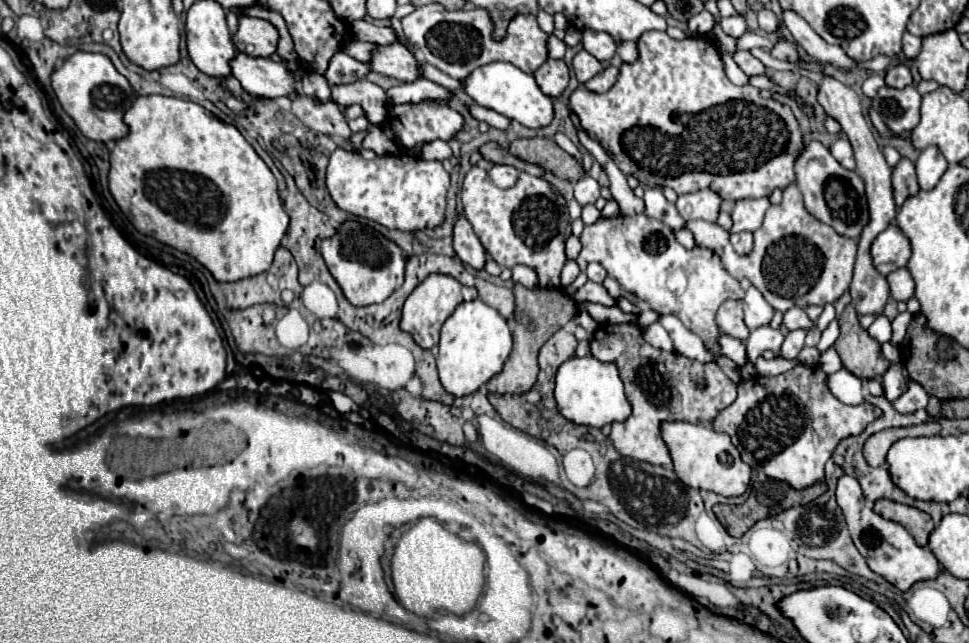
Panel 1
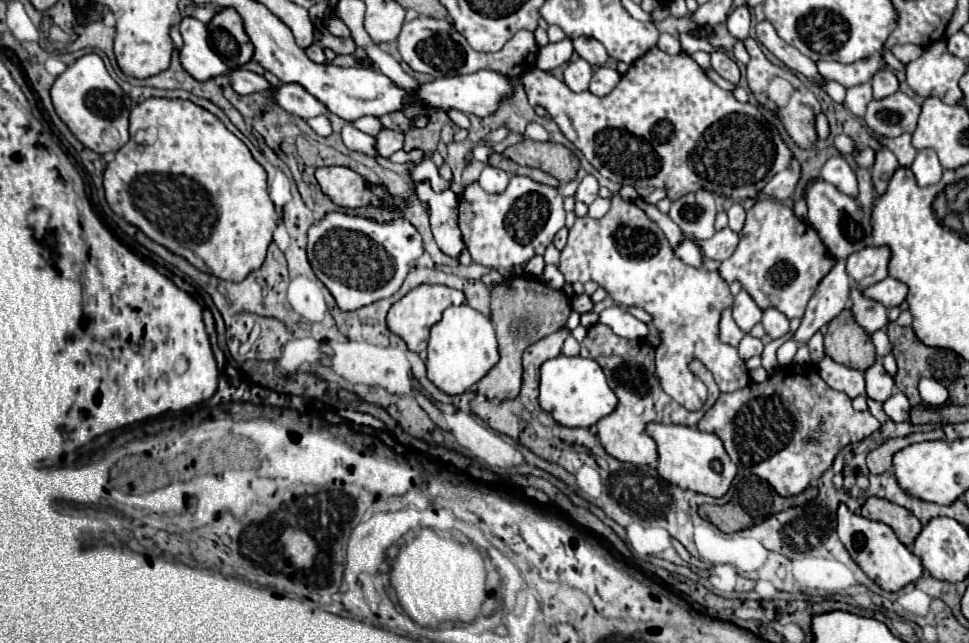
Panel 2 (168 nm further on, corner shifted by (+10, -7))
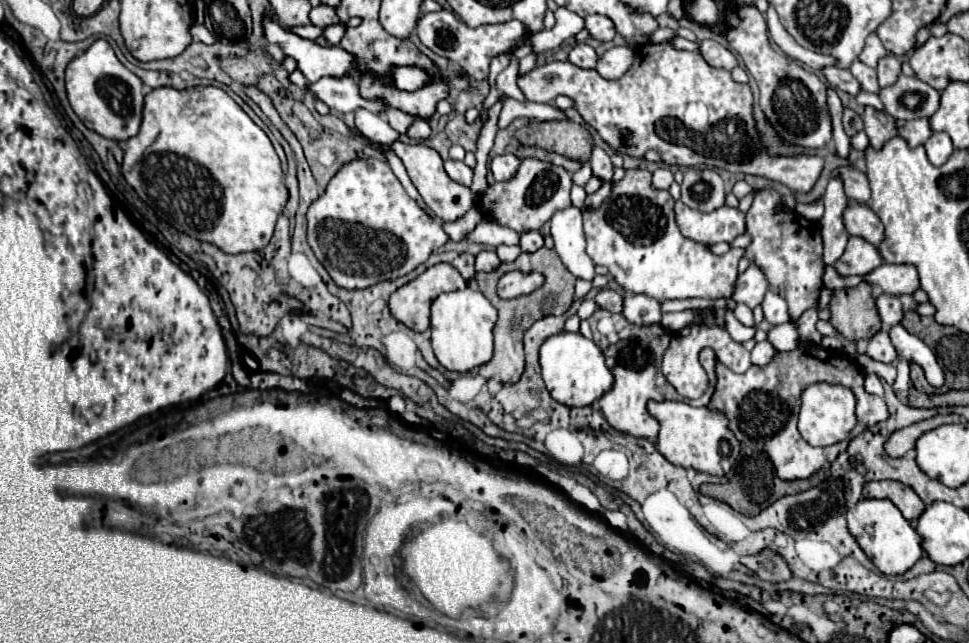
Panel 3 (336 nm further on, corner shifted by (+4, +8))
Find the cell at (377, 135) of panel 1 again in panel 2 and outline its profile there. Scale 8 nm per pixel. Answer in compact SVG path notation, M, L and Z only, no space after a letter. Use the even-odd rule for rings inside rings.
M382 129L376 135L376 149L382 157L390 157L392 153L400 151L404 147L404 133L400 131L390 131L390 129Z

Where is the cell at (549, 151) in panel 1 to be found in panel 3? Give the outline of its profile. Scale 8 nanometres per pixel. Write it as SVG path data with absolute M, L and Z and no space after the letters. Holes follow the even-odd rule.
M552 120L562 124L528 124L516 130L516 140L524 146L540 146L548 152L562 154L570 160L588 160L592 150L590 132L570 120Z

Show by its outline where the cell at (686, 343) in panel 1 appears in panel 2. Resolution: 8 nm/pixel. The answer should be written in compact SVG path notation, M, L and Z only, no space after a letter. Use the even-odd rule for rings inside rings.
M614 305L600 313L600 323L608 325L616 335L626 339L644 339L648 335L648 325L630 315L624 307Z

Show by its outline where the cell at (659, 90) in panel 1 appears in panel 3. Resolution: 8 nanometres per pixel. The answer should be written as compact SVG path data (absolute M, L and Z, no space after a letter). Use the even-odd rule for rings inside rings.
M642 44L636 50L636 58L628 72L618 80L604 80L596 70L574 68L570 62L548 62L540 68L534 68L524 78L518 78L518 86L530 102L548 102L548 96L564 94L572 98L574 108L592 126L600 138L612 148L612 152L630 158L644 158L650 162L660 162L666 166L706 166L720 168L732 174L752 174L762 176L774 182L788 186L794 192L810 192L816 178L822 172L824 160L820 156L796 154L796 156L774 156L766 154L762 148L760 132L756 130L754 108L752 108L752 90L748 84L738 84L732 80L730 72L724 68L710 66L700 54L678 50L672 44ZM690 102L702 102L708 108L708 128L694 130L684 124L684 112Z

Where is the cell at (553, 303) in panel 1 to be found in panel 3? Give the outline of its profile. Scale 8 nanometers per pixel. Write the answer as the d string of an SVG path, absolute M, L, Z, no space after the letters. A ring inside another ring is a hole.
M548 252L544 254L540 260L534 258L534 264L532 264L532 270L542 274L544 276L544 284L530 292L528 298L512 298L512 300L502 300L498 294L496 294L496 284L498 280L510 272L510 270L524 270L524 274L528 274L528 254L522 254L516 262L512 264L500 264L496 270L492 272L478 272L476 274L476 282L478 282L478 288L482 290L482 294L496 306L498 310L498 322L494 326L494 356L490 362L482 364L478 374L486 380L494 378L496 382L518 382L522 372L524 372L524 346L522 346L522 336L524 332L540 318L544 316L562 316L568 312L568 308L572 306L574 302L574 282L576 278L568 272L568 268L562 264L562 260L558 258L556 252Z

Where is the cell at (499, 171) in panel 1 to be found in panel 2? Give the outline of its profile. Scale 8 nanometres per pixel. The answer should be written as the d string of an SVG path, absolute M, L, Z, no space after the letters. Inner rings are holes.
M490 165L480 175L480 187L486 193L502 193L508 187L508 181L510 181L510 173Z

